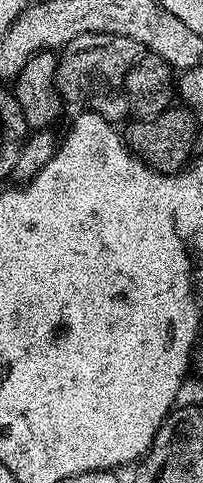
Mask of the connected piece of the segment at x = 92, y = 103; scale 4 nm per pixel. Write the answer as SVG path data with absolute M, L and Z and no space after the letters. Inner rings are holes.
M83 34L60 49L57 57L57 91L66 105L78 104L78 109L99 114L110 122L130 115L129 100L125 97L125 79L143 55L139 42L111 34Z

